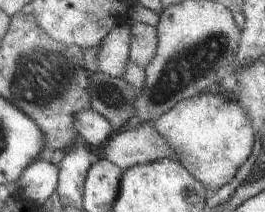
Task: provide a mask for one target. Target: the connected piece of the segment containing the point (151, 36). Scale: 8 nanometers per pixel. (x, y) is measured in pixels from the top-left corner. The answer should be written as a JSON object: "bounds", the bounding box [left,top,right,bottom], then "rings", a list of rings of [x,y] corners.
{"bounds":[130,22,160,69],"rings":[[[144,22],[131,23],[132,41],[130,44],[130,60],[146,69],[155,58],[160,38],[158,27]]]}

